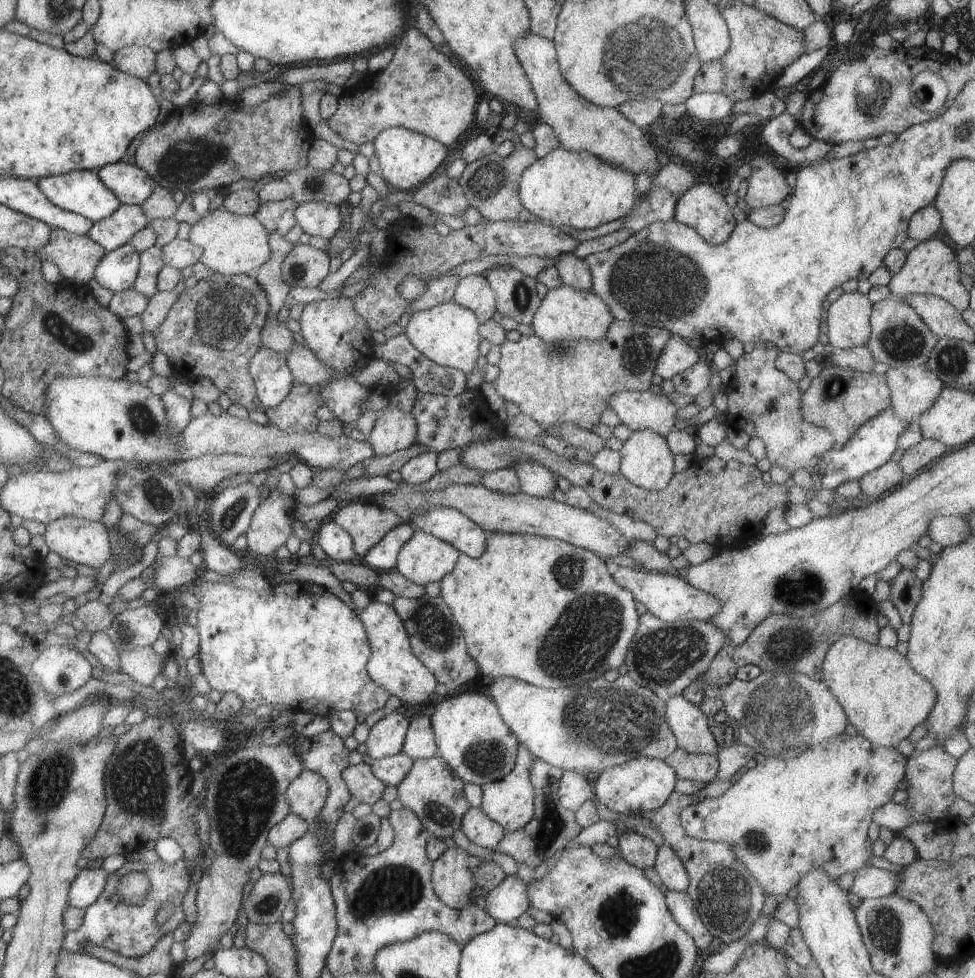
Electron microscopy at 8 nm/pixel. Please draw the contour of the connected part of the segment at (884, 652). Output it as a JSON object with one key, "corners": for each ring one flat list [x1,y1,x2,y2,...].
{"corners":[[853,635,841,636,829,646,822,663,822,682,831,690,849,724,855,731,871,744,893,748,901,740,907,739,918,724,923,723,936,704,935,690,929,680,913,672,906,656,901,656,893,648,881,647,863,640,857,640]]}

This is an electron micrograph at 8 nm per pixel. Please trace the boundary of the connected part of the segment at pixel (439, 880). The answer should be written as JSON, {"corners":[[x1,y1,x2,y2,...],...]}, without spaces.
{"corners":[[449,846,432,863,431,881,434,894,449,908,461,910,472,904,473,870,481,864,479,858,455,846]]}

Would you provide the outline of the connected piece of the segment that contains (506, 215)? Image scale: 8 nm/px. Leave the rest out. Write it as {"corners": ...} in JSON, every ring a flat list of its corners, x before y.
{"corners":[[498,127,494,131,491,131,490,135,493,144,496,146,505,140,511,142,513,152,506,158,501,158,501,156,497,156,497,154,493,152,493,154,483,156,483,158,466,164,465,170,463,170,457,182,467,200,468,207,471,209,475,208,483,219,491,220,491,222,505,220,528,222,537,220,535,216,531,216,531,214,521,206,518,196,518,183,521,172,524,172,525,168,528,168,537,160,534,151,522,146,521,142,519,142,519,136,511,129,505,130,505,128]]}

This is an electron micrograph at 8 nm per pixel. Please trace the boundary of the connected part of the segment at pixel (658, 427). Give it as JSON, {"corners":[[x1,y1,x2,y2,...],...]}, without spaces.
{"corners":[[623,390,607,400,608,408,631,431,649,430,667,437,676,427,677,406,662,393]]}

